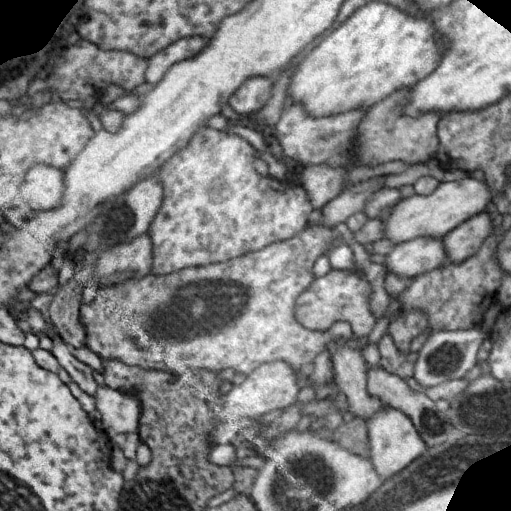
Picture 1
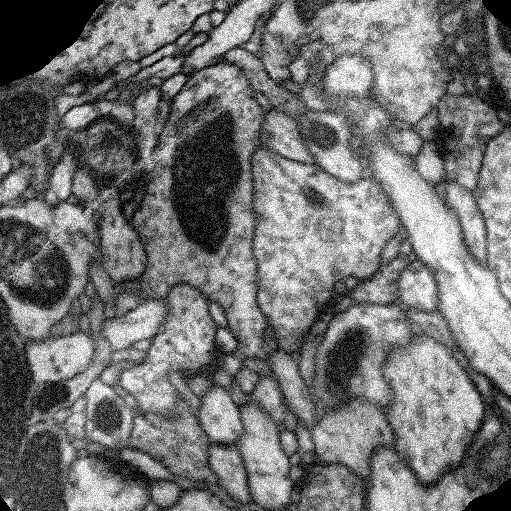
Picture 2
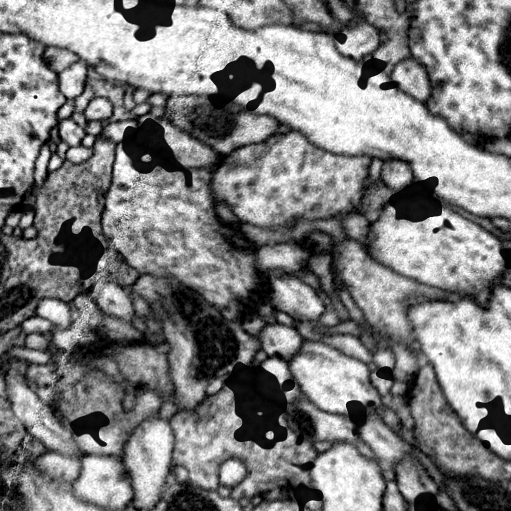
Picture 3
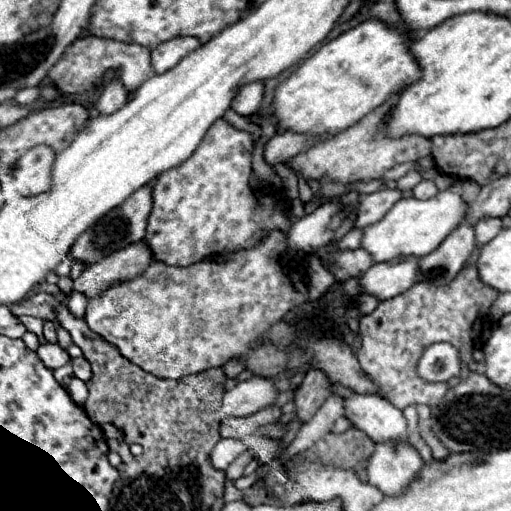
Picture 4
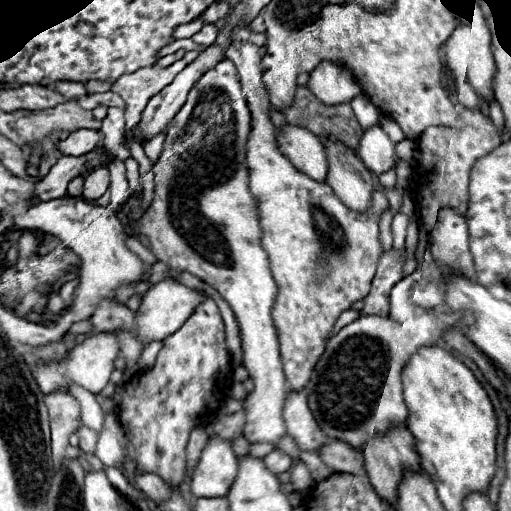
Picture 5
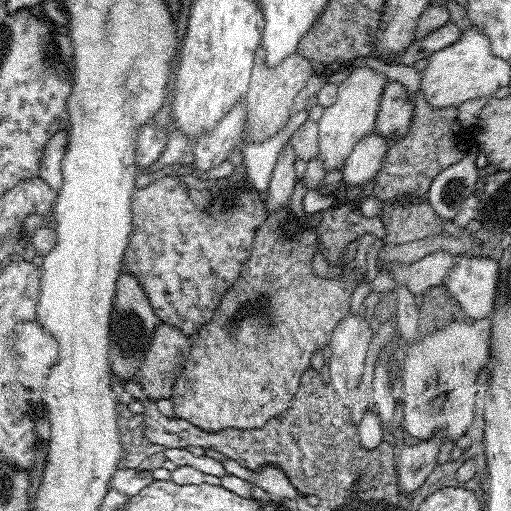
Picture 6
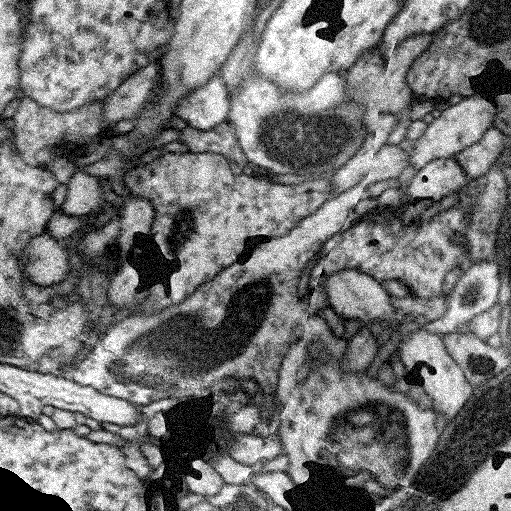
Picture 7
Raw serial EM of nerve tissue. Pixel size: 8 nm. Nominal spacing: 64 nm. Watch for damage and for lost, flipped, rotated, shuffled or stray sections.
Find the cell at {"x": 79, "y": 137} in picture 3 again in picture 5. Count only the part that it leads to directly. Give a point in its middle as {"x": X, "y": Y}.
{"x": 207, "y": 34}

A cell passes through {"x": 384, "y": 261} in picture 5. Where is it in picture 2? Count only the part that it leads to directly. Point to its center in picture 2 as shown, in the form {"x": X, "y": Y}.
{"x": 380, "y": 288}

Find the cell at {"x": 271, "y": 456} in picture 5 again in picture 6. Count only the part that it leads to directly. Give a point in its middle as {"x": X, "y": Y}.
{"x": 327, "y": 97}

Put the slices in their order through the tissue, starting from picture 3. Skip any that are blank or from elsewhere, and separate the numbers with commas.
3, 4, 6, 1, 2, 7, 5

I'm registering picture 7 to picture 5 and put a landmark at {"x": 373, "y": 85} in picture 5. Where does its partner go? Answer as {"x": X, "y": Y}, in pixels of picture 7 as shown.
{"x": 32, "y": 227}

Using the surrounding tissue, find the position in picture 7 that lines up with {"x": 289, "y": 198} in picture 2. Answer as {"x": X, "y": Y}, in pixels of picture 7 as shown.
{"x": 190, "y": 259}

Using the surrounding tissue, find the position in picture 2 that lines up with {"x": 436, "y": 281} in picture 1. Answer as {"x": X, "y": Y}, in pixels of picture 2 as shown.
{"x": 188, "y": 418}

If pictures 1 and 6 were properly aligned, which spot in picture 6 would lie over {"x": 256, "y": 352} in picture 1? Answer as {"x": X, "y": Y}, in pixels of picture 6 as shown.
{"x": 318, "y": 323}

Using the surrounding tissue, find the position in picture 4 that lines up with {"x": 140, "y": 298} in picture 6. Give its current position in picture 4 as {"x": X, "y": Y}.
{"x": 147, "y": 209}

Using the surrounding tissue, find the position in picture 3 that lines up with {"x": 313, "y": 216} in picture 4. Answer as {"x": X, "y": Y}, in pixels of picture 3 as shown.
{"x": 317, "y": 298}

